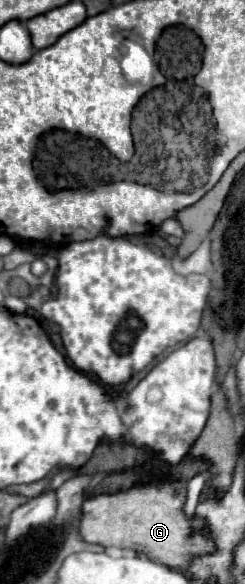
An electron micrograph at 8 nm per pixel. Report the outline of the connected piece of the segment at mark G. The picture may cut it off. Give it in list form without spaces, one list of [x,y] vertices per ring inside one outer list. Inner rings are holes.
[[[158,482],[136,486],[128,492],[102,494],[84,500],[80,518],[80,538],[88,544],[100,544],[104,548],[116,546],[122,550],[134,550],[148,556],[152,562],[186,568],[192,556],[210,552],[212,542],[200,536],[202,522],[196,518],[186,518],[182,512],[186,500],[186,488],[180,482]]]

